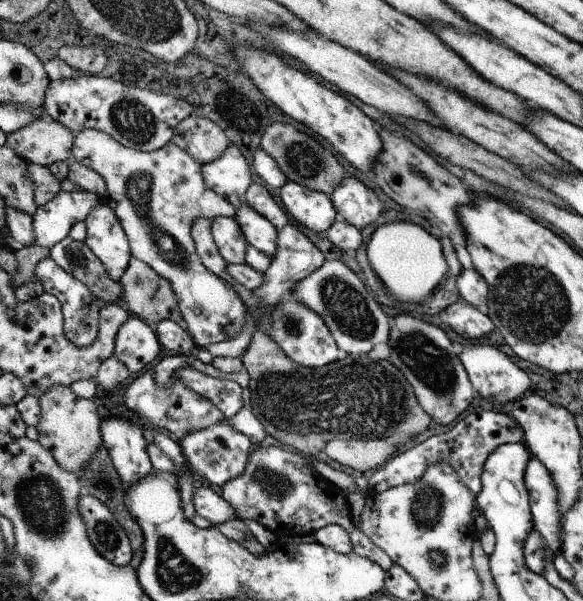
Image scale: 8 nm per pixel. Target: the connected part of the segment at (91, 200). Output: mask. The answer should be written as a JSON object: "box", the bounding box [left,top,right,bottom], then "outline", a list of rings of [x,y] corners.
{"box":[33,186,100,248],"outline":[[[64,186],[58,195],[53,197],[53,200],[50,200],[42,207],[37,206],[36,213],[33,217],[34,241],[37,241],[35,246],[39,245],[43,248],[53,248],[59,241],[62,241],[68,236],[70,228],[73,225],[77,222],[84,221],[89,216],[91,209],[100,202],[100,197],[95,196],[93,193],[88,191],[68,190],[67,187]]]}

